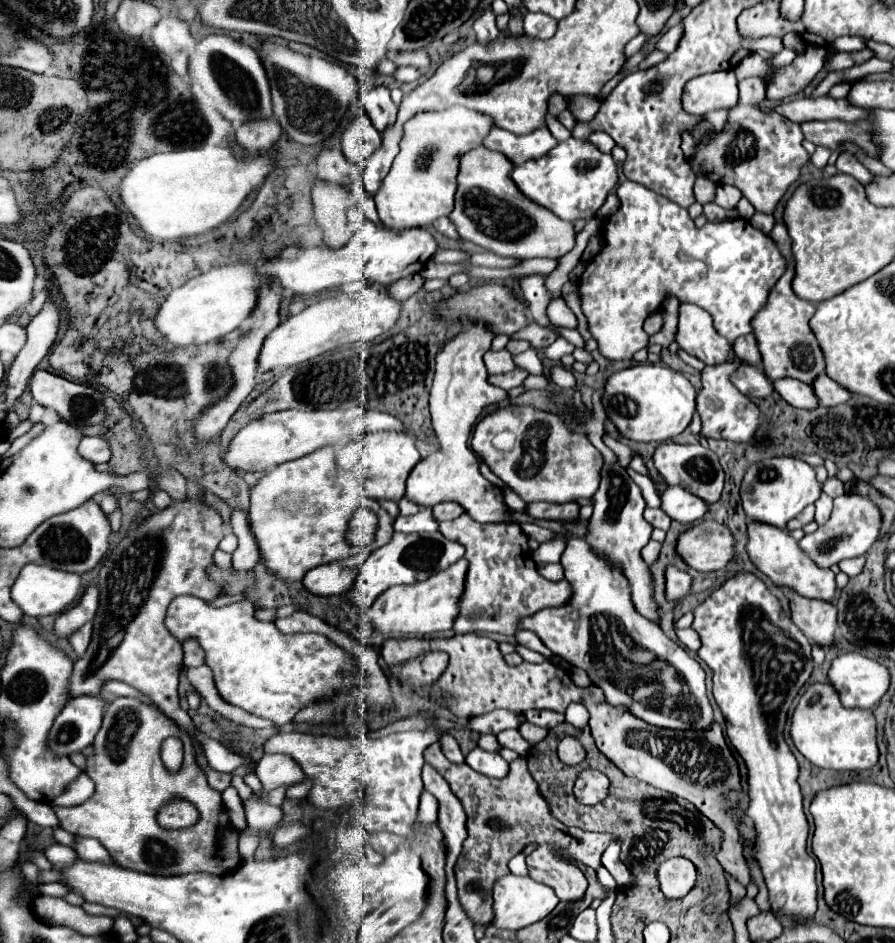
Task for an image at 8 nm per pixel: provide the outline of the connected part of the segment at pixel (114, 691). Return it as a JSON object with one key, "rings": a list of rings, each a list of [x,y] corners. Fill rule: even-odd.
{"rings":[[[104,680],[102,696],[108,698],[108,700],[114,700],[118,696],[134,696],[134,698],[140,698],[142,702],[146,702],[146,704],[152,704],[152,700],[148,700],[146,696],[142,696],[140,692],[136,692],[132,686],[128,686],[124,682],[118,682],[118,680]]]}

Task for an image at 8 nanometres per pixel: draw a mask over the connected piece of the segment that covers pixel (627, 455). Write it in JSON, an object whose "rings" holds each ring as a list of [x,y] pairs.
{"rings":[[[604,434],[604,438],[602,438],[602,440],[604,440],[604,444],[606,444],[606,446],[608,446],[608,448],[610,448],[610,450],[612,450],[616,456],[618,456],[618,462],[620,462],[620,464],[626,468],[634,452],[632,452],[632,450],[630,450],[626,444],[622,444],[622,442],[618,442],[616,438],[612,438],[610,434]]]}

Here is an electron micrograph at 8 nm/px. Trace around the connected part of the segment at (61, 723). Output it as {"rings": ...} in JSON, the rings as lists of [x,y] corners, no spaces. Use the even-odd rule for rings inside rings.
{"rings":[[[74,696],[68,700],[50,732],[50,748],[58,756],[90,746],[102,726],[106,700],[102,696]]]}

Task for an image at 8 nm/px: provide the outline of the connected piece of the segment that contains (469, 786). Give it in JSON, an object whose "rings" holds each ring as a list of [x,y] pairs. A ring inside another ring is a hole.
{"rings":[[[432,744],[424,750],[424,758],[444,776],[444,780],[450,784],[452,792],[462,802],[468,822],[468,838],[464,842],[462,854],[456,864],[456,878],[458,878],[458,898],[468,916],[472,916],[474,922],[490,924],[492,922],[492,884],[500,878],[510,874],[508,862],[522,852],[528,844],[541,846],[545,844],[546,852],[552,854],[552,860],[564,858],[576,858],[584,862],[590,868],[600,868],[600,856],[608,848],[610,842],[616,838],[610,834],[598,834],[598,832],[584,832],[580,828],[568,828],[562,822],[558,822],[548,804],[546,798],[538,792],[538,784],[532,780],[532,774],[528,772],[528,766],[524,764],[524,758],[516,758],[510,762],[510,772],[504,780],[492,780],[486,776],[480,776],[474,772],[468,764],[452,764],[442,752],[438,744]],[[490,820],[504,822],[504,828],[492,828]]]}

